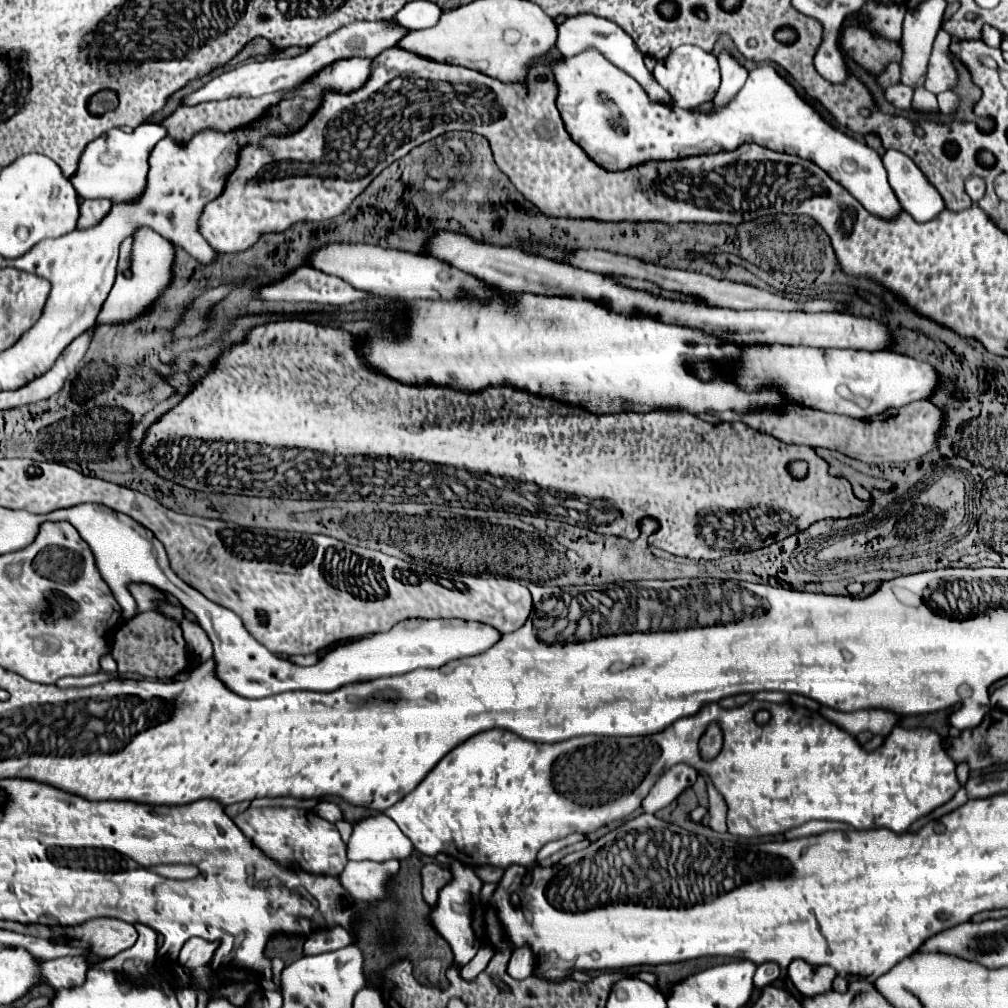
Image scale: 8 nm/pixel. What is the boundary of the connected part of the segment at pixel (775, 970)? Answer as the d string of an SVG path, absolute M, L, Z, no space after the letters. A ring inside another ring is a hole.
M762 963L758 969L756 969L756 975L754 975L754 985L756 987L764 987L764 985L770 985L772 981L776 981L780 975L780 967L776 963Z

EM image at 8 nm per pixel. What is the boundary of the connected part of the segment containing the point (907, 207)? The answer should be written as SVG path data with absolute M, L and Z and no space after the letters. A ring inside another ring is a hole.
M886 151L882 157L884 167L888 171L888 181L904 211L914 217L918 223L926 223L936 219L944 209L944 201L940 193L926 181L924 173L916 167L916 163L900 151Z

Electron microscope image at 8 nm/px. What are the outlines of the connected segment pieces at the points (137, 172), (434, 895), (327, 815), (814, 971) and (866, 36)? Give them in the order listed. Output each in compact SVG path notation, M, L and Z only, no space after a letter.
M146 123L130 133L110 129L106 135L90 143L90 147L86 147L86 151L82 153L82 163L78 165L78 171L70 177L70 181L74 183L82 199L110 199L112 205L134 203L146 189L150 151L164 137L166 127L160 123Z
M430 863L422 869L422 883L426 885L426 903L428 905L434 905L436 899L438 899L438 891L440 887L444 887L448 881L452 879L448 867L442 867L442 865L436 865L436 863Z
M320 801L320 803L314 807L314 813L320 815L322 819L326 819L326 821L332 821L332 823L336 823L338 819L342 819L342 813L340 813L338 805L332 803L332 801Z
M796 959L788 965L788 979L794 983L802 997L816 997L832 989L836 969L830 965L810 965L802 959Z
M848 25L840 33L844 53L870 75L880 75L890 63L902 61L902 43L874 35L866 25Z

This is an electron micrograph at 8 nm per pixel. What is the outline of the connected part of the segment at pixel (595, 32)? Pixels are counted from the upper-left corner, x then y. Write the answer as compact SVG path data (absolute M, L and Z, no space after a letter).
M572 15L568 17L560 27L558 27L558 49L564 55L576 55L576 51L586 49L586 47L598 47L602 53L606 53L606 59L610 59L616 67L620 67L622 71L626 71L628 75L632 75L646 91L646 95L650 97L650 101L654 103L666 103L666 91L656 83L654 75L646 69L644 65L644 55L636 49L636 45L632 43L632 37L626 35L624 29L620 29L616 23L598 17L598 15Z

